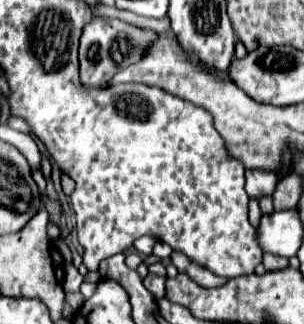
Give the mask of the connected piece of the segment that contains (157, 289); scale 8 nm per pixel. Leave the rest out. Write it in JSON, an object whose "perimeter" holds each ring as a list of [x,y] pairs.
{"perimeter":[[[148,274],[148,276],[144,278],[144,286],[148,286],[148,290],[152,290],[152,294],[154,294],[156,300],[164,298],[164,278]]]}

